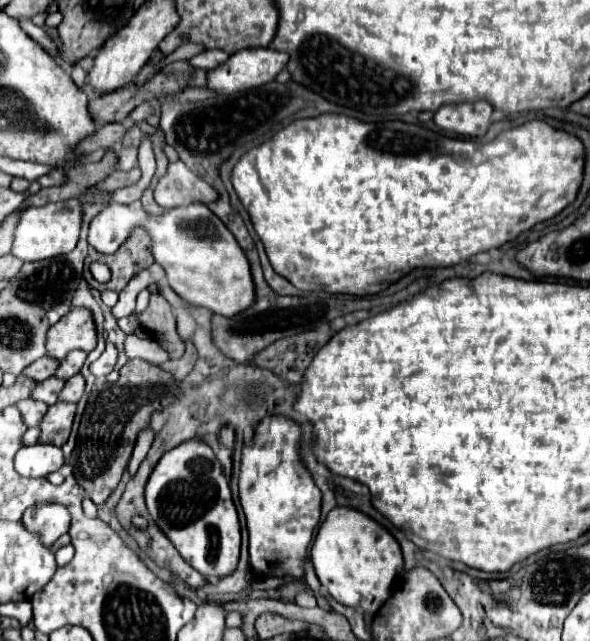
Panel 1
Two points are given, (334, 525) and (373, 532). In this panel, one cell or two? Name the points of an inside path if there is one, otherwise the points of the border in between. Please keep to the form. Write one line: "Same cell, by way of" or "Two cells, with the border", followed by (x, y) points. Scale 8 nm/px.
Same cell, by way of (371, 534)

